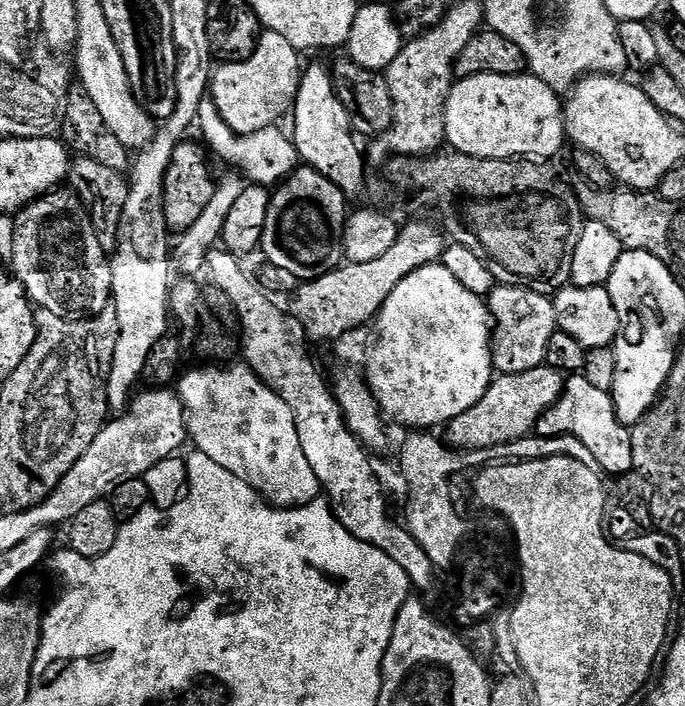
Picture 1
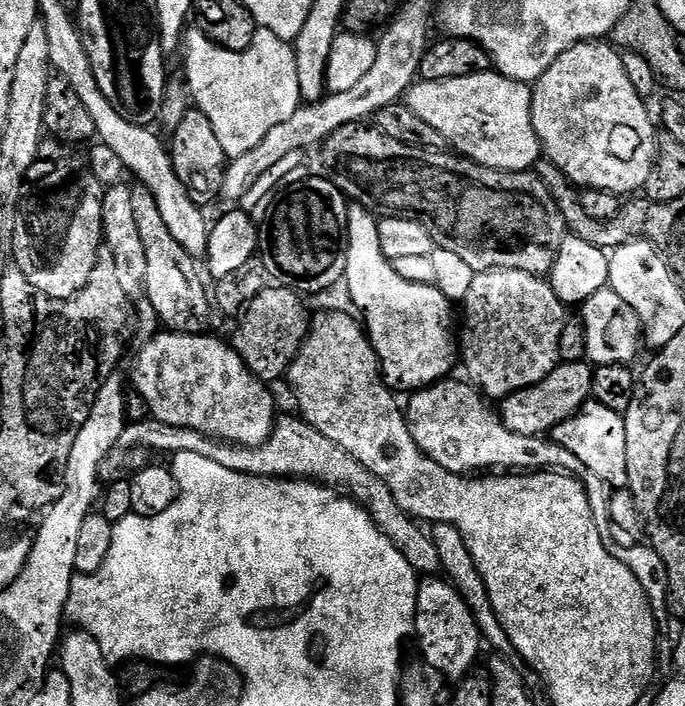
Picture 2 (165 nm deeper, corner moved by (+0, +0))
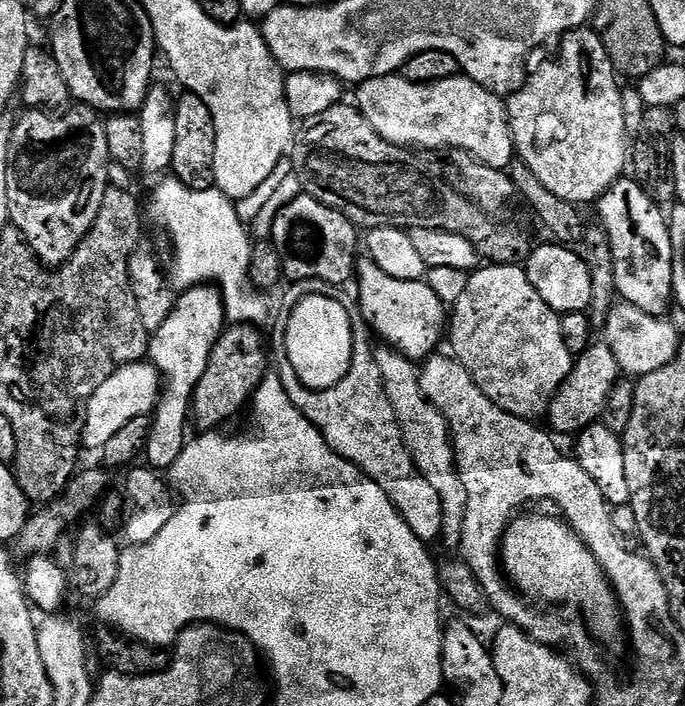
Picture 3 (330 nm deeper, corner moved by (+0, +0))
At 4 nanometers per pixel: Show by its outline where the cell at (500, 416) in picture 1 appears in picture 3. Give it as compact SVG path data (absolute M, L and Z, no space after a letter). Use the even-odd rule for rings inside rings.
M607 343L589 344L588 349L581 356L575 357L569 376L557 390L548 407L546 420L552 423L551 431L579 434L590 425L597 423L603 417L606 398L610 398L610 390L614 390L616 381L621 379L621 376L618 358L614 358Z

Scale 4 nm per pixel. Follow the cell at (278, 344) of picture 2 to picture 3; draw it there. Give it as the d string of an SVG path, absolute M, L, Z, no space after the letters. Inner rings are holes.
M243 322L225 327L210 354L209 366L199 379L193 391L190 420L200 427L201 433L207 434L219 429L240 407L247 405L256 388L263 382L268 368L268 352L264 349L264 340L260 337L261 329Z

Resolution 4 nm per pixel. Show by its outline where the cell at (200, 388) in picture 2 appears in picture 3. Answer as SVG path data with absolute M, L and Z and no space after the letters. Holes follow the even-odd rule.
M148 362L119 365L116 372L110 374L110 378L106 378L106 382L102 382L102 386L98 386L98 390L94 390L94 394L88 399L88 406L84 410L84 426L82 429L83 447L85 449L103 450L106 442L110 442L110 438L114 438L114 434L118 434L118 430L122 430L122 426L126 426L126 422L130 422L130 418L148 416L160 397L161 385L160 373Z

